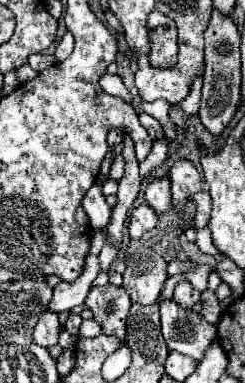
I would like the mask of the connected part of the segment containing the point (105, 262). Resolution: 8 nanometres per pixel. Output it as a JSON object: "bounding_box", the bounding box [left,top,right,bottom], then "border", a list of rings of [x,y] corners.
{"bounding_box":[98,238,118,272],"border":[[[106,238],[104,248],[102,248],[100,256],[98,256],[98,260],[100,260],[100,270],[102,270],[102,272],[108,272],[108,270],[110,270],[110,266],[112,266],[116,254],[118,254],[118,250],[116,250],[116,248],[108,242],[108,238]]]}

